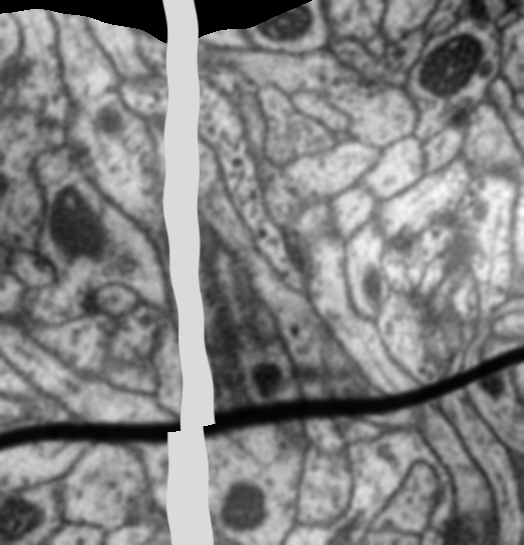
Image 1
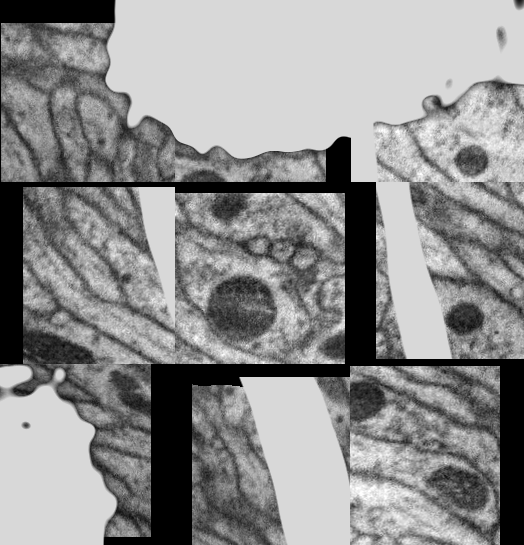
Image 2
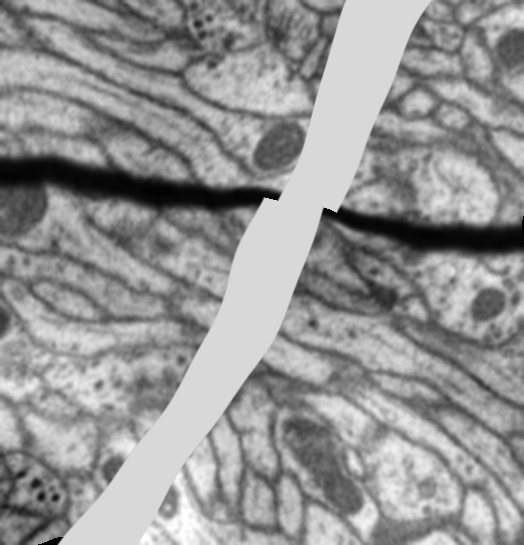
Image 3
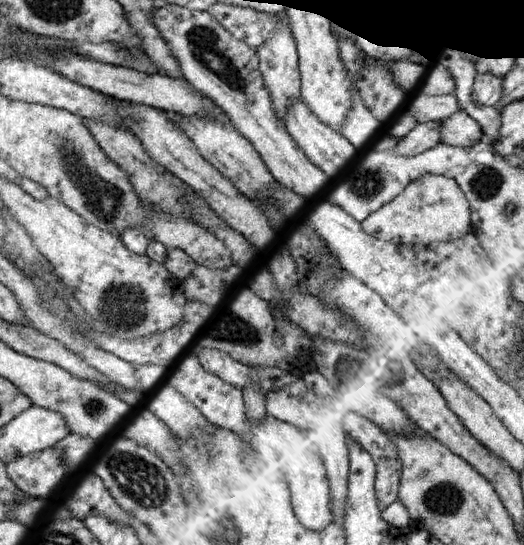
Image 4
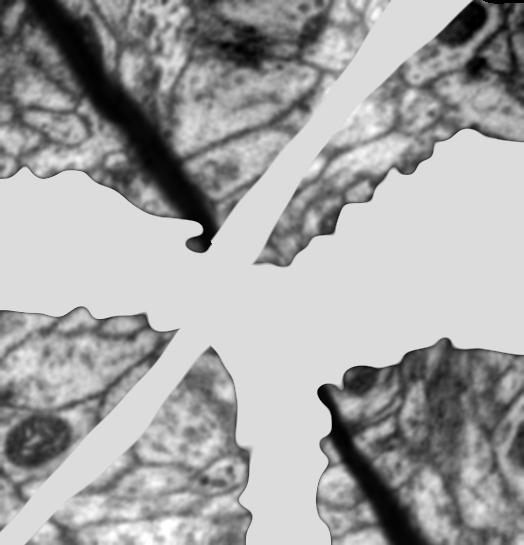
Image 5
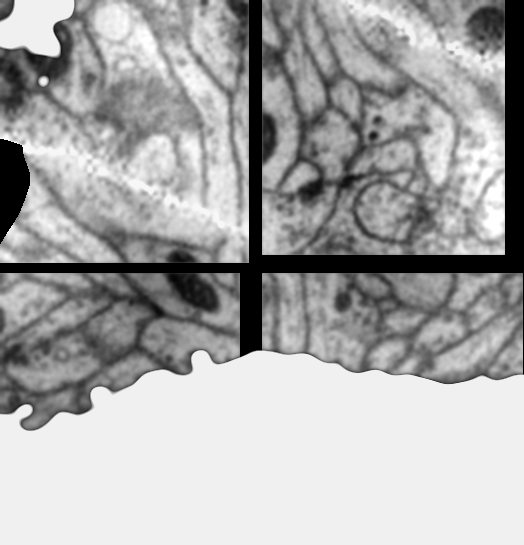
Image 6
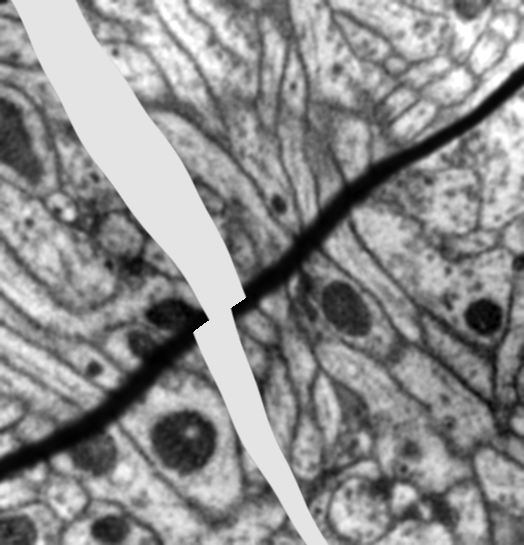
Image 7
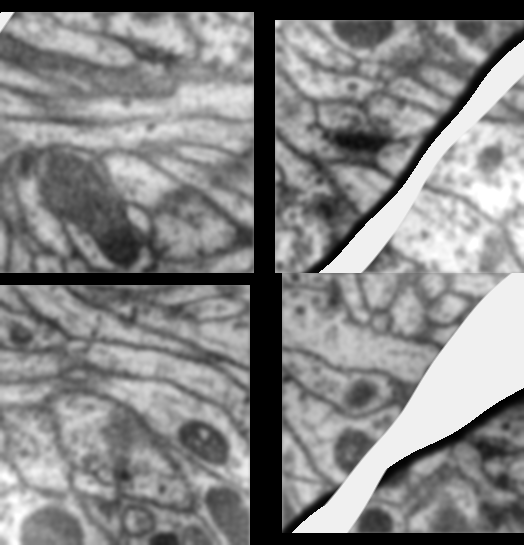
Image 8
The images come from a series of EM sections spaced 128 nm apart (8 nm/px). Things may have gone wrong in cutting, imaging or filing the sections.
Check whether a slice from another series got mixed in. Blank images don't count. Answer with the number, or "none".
none

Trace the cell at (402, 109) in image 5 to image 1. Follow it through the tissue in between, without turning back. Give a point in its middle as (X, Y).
(439, 152)

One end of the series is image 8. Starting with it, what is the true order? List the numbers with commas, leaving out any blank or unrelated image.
8, 3, 2, 4, 7, 6, 1, 5

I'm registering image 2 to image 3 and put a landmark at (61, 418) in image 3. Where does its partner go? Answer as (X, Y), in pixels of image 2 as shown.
(460, 491)

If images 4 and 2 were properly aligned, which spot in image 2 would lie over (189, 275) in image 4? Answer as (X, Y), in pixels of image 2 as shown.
(311, 273)

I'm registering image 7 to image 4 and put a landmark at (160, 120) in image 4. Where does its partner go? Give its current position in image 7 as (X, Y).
(154, 63)

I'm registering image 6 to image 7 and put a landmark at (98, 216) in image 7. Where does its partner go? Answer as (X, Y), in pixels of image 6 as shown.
(141, 143)

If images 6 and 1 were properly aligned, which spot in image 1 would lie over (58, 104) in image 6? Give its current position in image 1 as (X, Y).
(7, 256)

